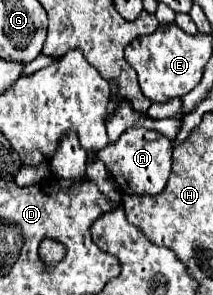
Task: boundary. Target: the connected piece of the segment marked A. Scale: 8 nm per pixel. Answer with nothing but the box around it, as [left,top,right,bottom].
[96,128,172,196]

